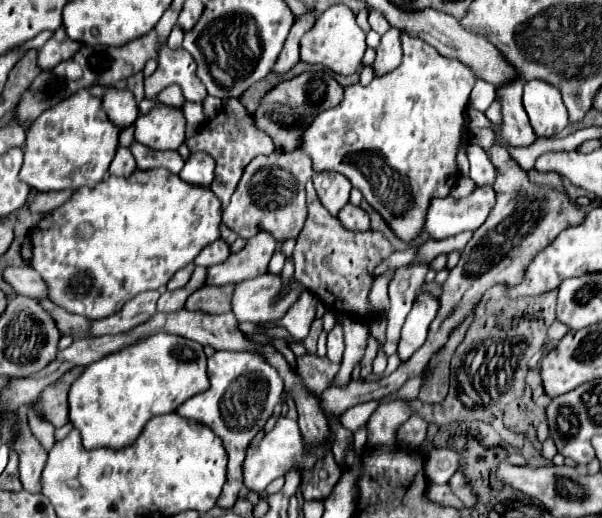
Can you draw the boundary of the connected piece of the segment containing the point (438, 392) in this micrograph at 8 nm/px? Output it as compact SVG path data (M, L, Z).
M474 309L472 313L450 333L448 343L442 347L442 351L434 357L434 369L432 373L428 373L426 383L418 395L418 401L422 403L442 403L446 393L448 393L448 379L450 379L450 359L452 353L456 351L456 347L460 345L460 341L464 341L466 329L472 325L472 317L474 317Z

